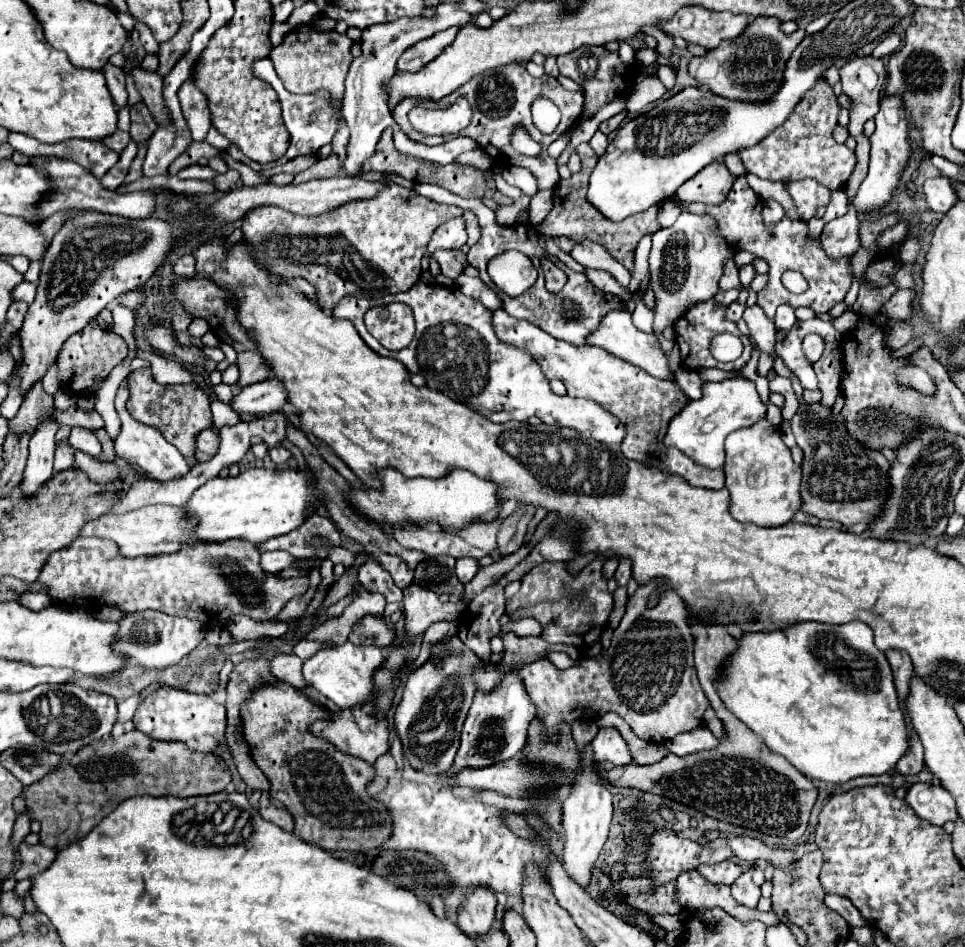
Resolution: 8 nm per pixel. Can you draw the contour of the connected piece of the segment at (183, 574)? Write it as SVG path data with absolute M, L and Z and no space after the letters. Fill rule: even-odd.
M77 538L69 548L57 550L49 556L45 568L37 582L49 586L51 600L67 606L87 606L89 600L105 600L107 606L121 608L123 612L137 612L137 610L159 610L171 616L185 616L201 620L203 624L225 624L235 614L245 614L255 620L271 620L275 618L283 606L299 594L305 594L309 588L309 578L289 578L277 580L275 574L267 574L259 566L259 548L245 540L227 540L227 542L211 542L199 544L193 548L181 548L175 554L161 554L161 556L137 556L127 558L121 556L117 544L105 538Z

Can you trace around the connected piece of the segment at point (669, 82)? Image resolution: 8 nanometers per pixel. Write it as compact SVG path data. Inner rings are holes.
M659 66L659 72L657 72L659 80L665 84L667 90L671 90L675 86L675 72L671 66Z

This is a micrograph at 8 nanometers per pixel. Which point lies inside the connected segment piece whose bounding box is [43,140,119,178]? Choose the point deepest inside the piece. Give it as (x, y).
(97, 157)

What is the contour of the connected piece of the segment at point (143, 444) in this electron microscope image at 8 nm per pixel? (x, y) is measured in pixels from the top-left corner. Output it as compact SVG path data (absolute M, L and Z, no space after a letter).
M125 378L125 380L121 382L119 392L117 392L117 398L115 398L115 408L117 408L117 412L119 412L119 416L121 416L121 422L123 422L121 434L119 434L119 438L115 440L115 452L117 452L117 456L121 456L121 458L127 460L127 462L135 462L137 466L141 466L145 472L149 472L149 474L151 474L153 478L157 478L157 480L167 482L167 480L183 478L183 476L189 472L189 466L187 466L185 458L181 456L181 452L179 452L173 444L169 444L169 442L163 438L163 434L157 432L157 428L151 428L151 426L147 426L147 424L137 422L137 420L127 412L127 408L125 408L127 400L129 400L129 382L127 382L127 378Z

